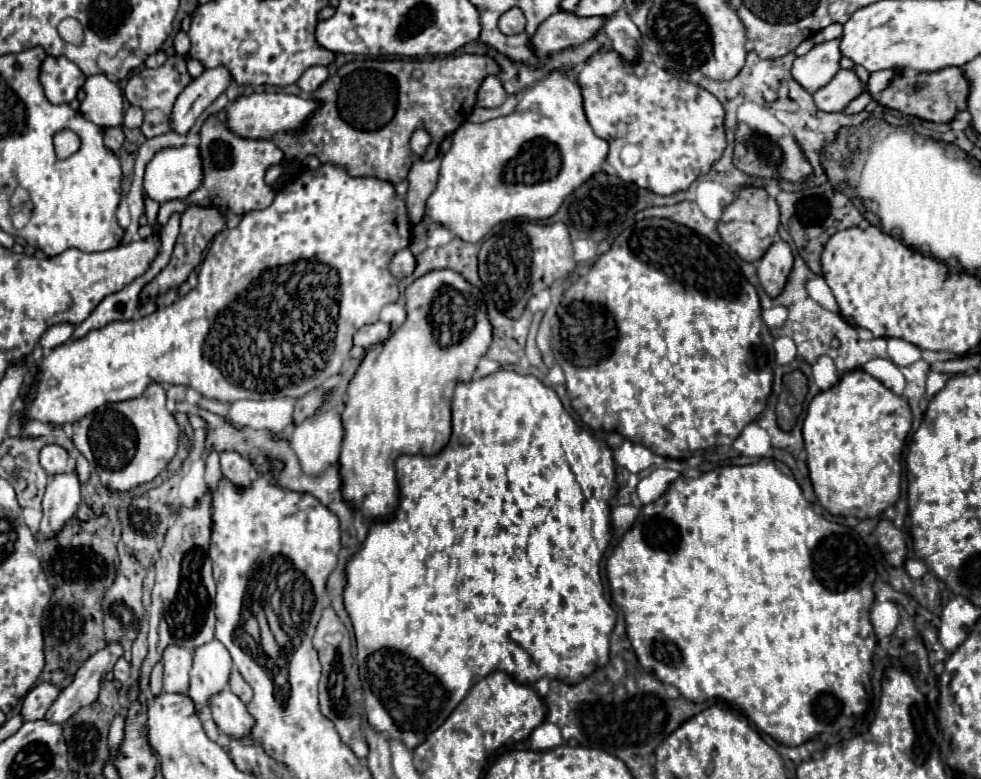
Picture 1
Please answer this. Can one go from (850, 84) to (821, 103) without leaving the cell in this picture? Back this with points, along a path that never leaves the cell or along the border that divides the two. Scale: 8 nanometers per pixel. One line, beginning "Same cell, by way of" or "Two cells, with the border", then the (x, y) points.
Same cell, by way of (835, 99)

